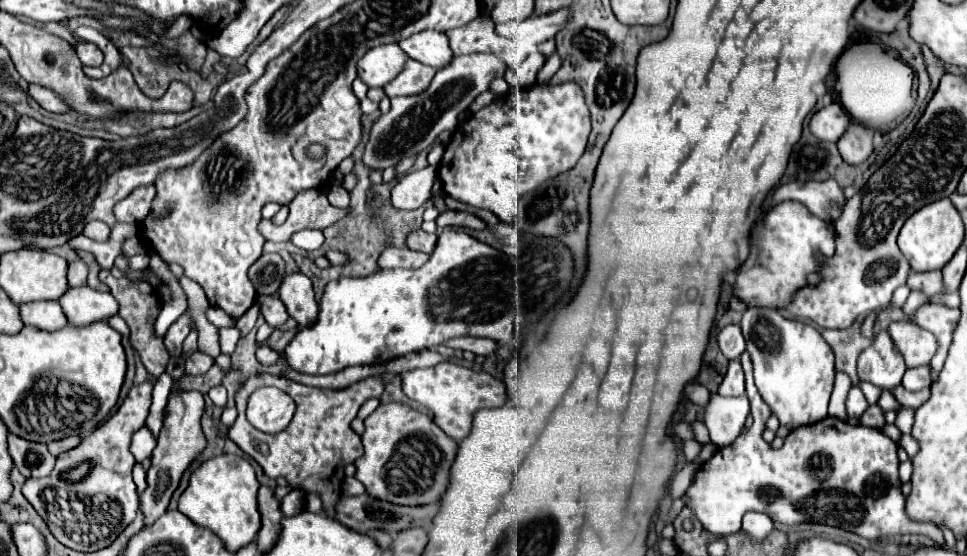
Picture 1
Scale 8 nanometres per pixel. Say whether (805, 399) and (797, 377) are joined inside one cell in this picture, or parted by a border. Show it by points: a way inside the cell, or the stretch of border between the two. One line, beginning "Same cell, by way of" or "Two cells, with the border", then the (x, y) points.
Same cell, by way of (798, 389)

